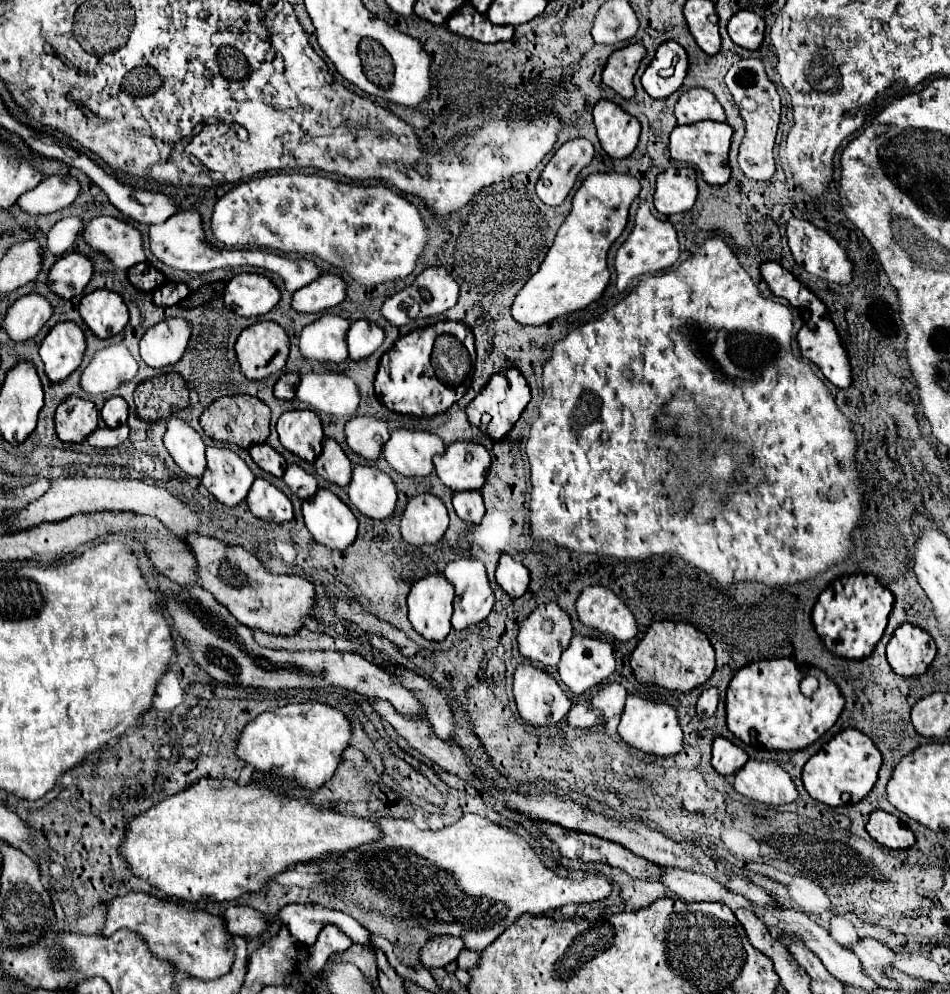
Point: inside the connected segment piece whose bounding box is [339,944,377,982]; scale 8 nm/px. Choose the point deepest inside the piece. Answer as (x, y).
(361, 956)

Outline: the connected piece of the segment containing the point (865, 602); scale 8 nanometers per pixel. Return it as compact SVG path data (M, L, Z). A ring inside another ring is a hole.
M851 574L835 578L825 592L819 594L813 608L813 624L825 646L845 658L865 658L873 652L887 626L895 596L871 574Z

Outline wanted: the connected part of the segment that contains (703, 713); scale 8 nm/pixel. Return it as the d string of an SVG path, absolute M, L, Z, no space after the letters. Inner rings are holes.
M707 688L703 690L699 702L697 702L697 714L699 718L709 718L715 714L719 704L719 690L717 688Z

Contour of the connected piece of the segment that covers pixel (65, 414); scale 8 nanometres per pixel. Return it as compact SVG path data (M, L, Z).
M65 398L55 412L55 430L63 442L83 442L97 428L99 412L91 400Z

